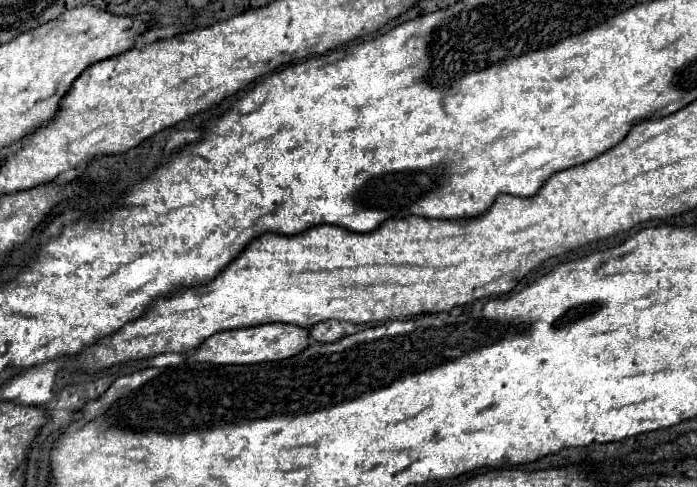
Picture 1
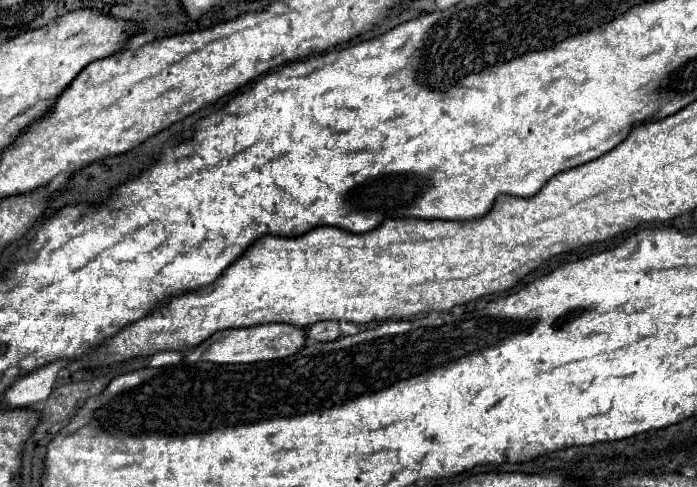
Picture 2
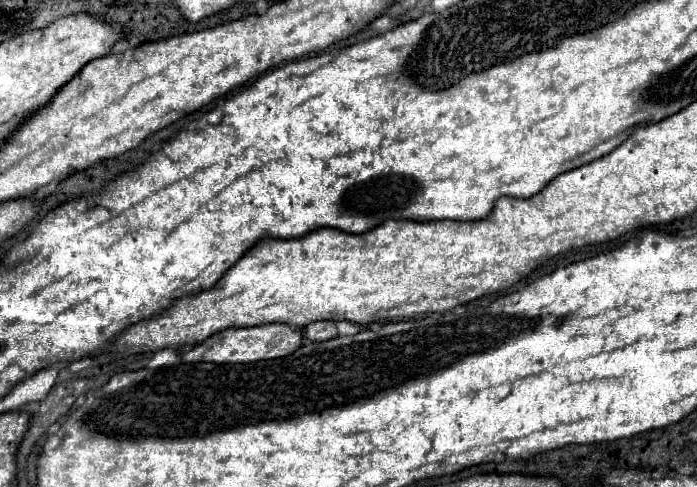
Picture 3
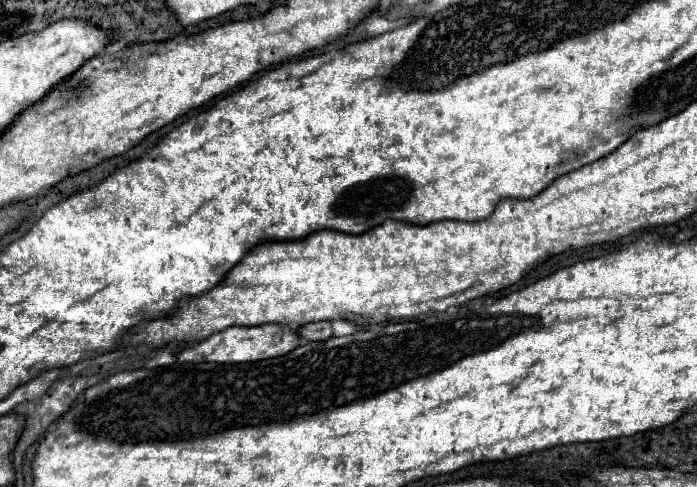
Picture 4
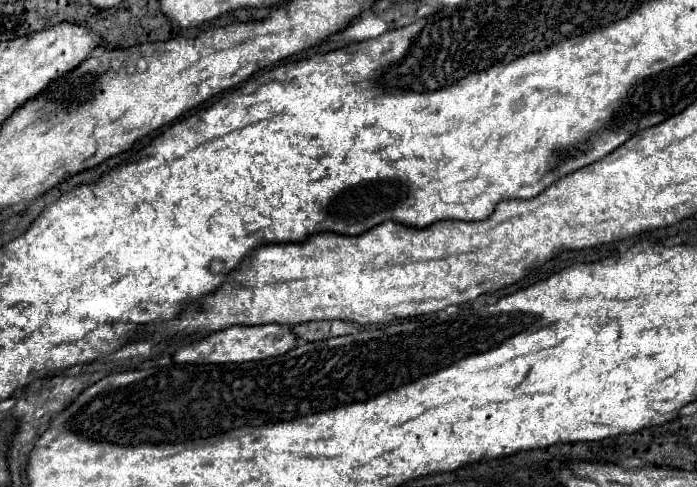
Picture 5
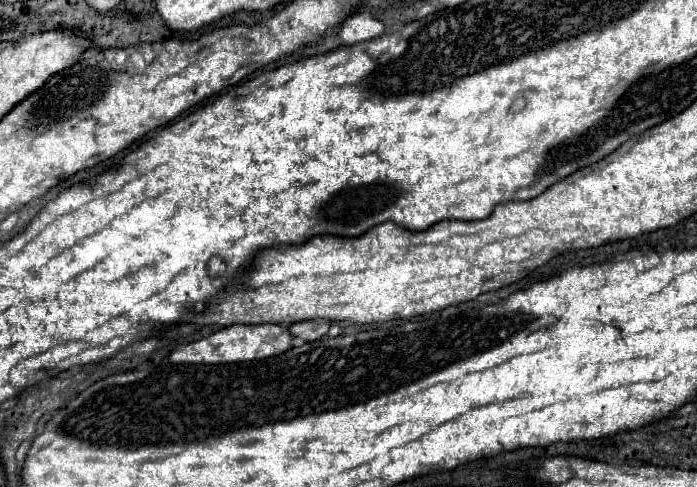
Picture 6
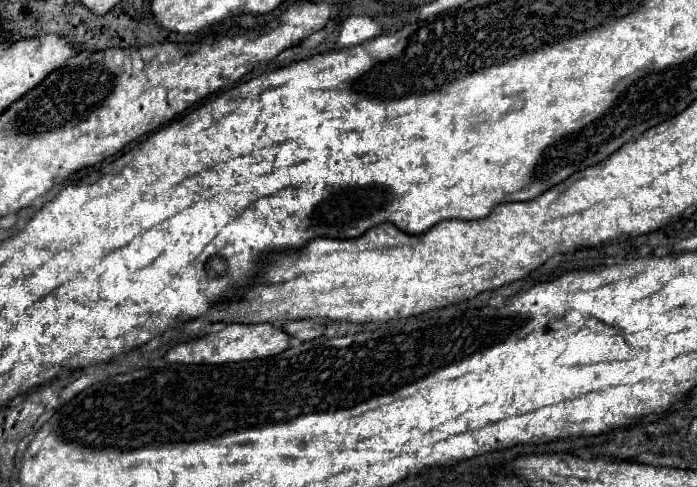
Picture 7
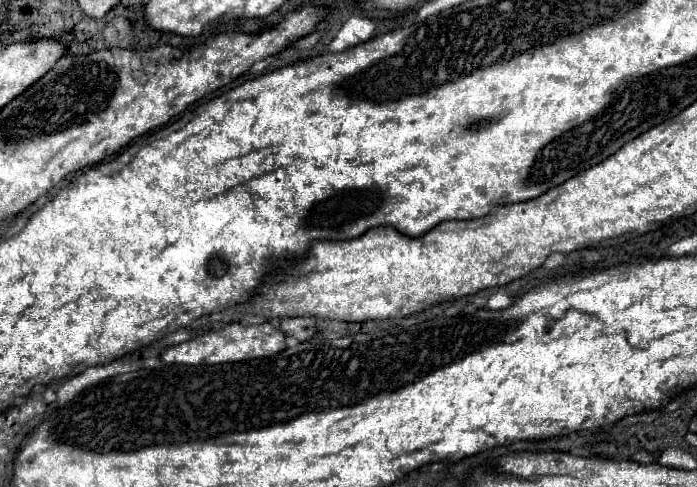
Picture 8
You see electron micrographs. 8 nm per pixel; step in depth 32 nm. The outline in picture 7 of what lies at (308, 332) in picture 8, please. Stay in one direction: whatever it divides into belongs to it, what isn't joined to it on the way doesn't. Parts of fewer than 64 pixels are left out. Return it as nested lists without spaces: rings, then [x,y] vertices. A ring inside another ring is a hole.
[[[294,320],[294,322],[288,322],[284,326],[284,330],[294,336],[294,338],[300,338],[300,340],[314,340],[318,336],[324,334],[326,330],[326,320]]]

